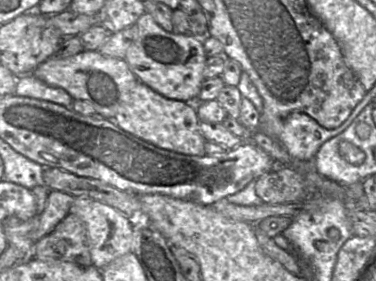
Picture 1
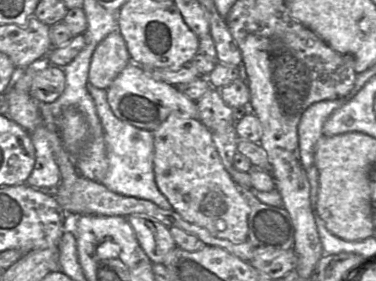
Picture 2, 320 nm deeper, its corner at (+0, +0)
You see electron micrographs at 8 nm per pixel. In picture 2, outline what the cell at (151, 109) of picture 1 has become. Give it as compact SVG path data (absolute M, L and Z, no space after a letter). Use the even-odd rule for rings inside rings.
M170 115L153 132L153 139L155 182L172 209L185 221L206 229L214 237L233 243L246 242L250 207L224 168L212 132L198 119Z

